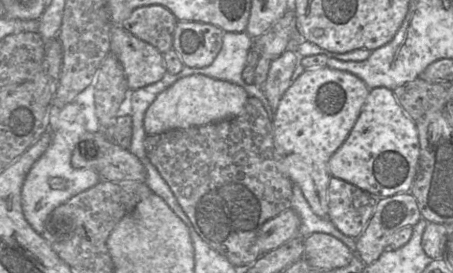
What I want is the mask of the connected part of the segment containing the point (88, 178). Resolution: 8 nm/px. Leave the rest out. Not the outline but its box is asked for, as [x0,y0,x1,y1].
[21,101,101,234]

